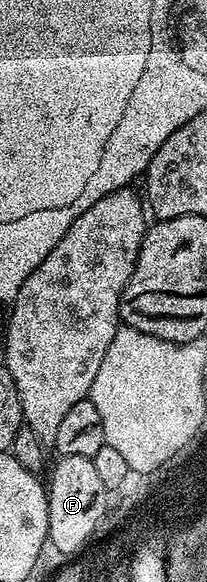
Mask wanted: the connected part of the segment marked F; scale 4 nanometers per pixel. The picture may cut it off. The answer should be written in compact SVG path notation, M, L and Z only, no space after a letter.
M60 456L55 459L56 467L52 475L46 478L48 491L48 538L54 540L59 550L68 556L76 556L81 553L93 541L94 535L100 530L107 510L108 489L106 484L98 477L92 459L86 456Z

